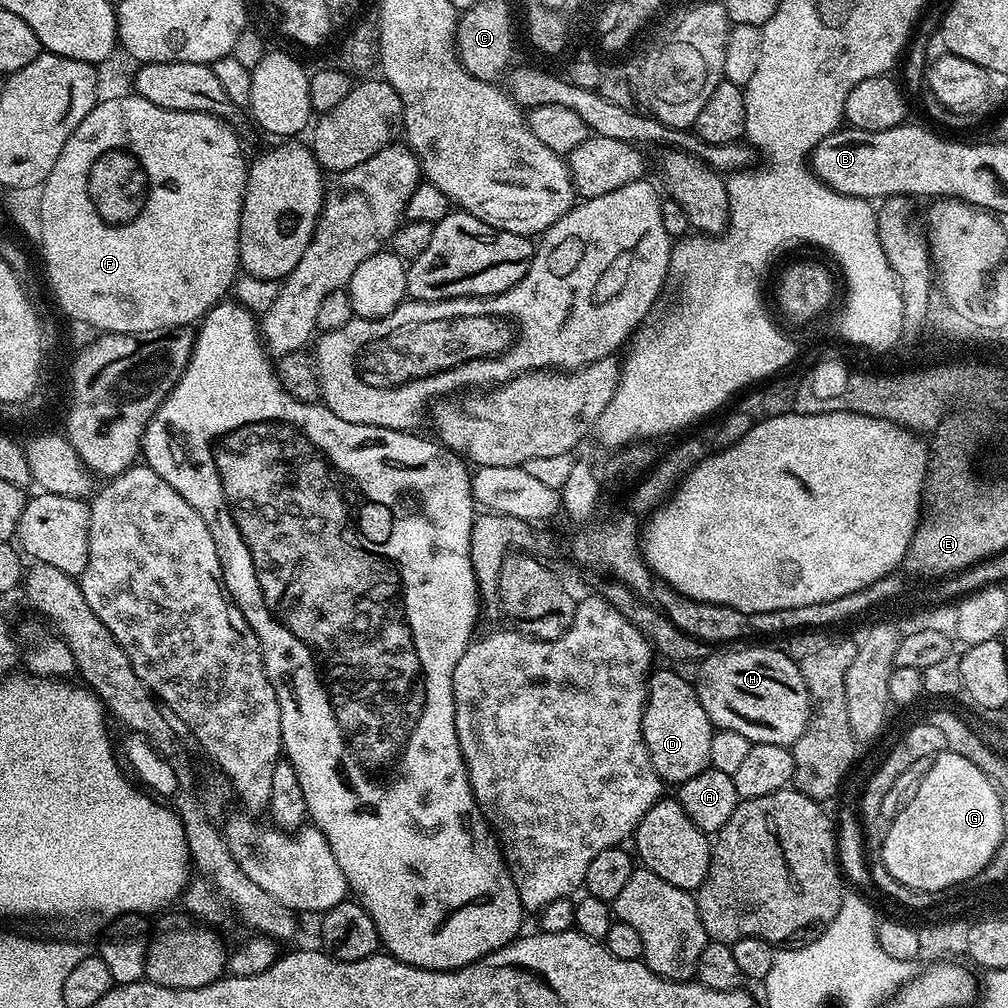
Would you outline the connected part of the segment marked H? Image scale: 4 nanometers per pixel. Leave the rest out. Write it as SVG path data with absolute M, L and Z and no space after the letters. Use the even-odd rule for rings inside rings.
M748 646L736 650L722 648L713 651L699 663L698 678L695 677L694 687L699 696L702 708L706 710L713 727L728 729L742 734L753 744L782 745L789 747L805 732L811 712L811 700L802 678L800 665L783 652L783 649L766 648L764 646Z

